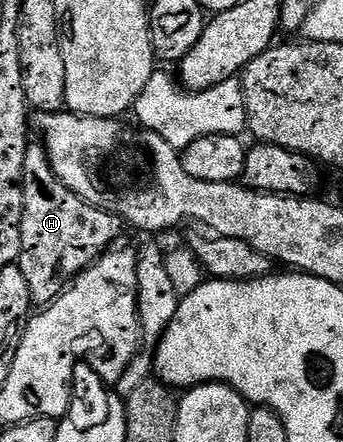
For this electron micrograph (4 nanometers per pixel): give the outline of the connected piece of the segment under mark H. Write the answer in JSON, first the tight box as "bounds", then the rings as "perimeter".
{"bounds":[16,146,124,304],"perimeter":[[[41,146],[26,148],[22,170],[22,220],[20,221],[20,257],[16,266],[28,280],[35,304],[54,302],[73,283],[81,271],[97,263],[100,256],[115,246],[124,224],[118,216],[101,207],[88,205],[64,181],[56,177]]]}

